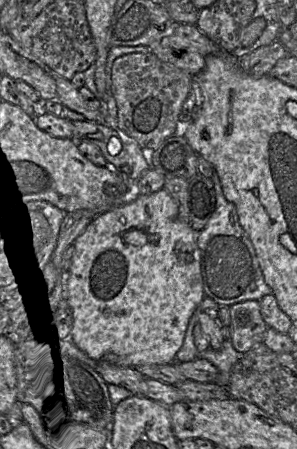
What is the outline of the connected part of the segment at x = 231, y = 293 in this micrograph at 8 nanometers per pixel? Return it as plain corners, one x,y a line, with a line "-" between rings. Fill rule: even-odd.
212,176
216,206
208,223
198,233
201,251
201,275
205,297
220,306
232,306
247,300
260,300
272,293
266,284
254,247
241,227
235,206
227,201
218,176

